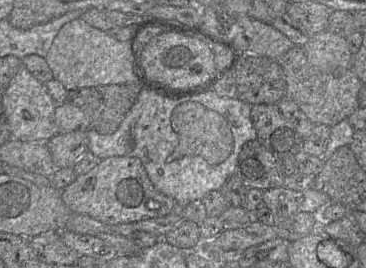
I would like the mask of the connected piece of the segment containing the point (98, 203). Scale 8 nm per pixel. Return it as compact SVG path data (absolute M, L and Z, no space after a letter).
M113 156L101 159L89 172L60 191L60 197L73 214L83 214L106 225L136 223L143 219L163 217L175 212L174 199L155 189L137 157Z

